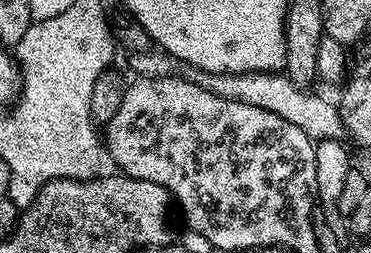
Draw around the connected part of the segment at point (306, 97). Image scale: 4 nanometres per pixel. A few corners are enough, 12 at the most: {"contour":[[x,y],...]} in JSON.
{"contour":[[205,75],[215,94],[264,107],[317,142],[343,137],[339,107],[287,75]]}

